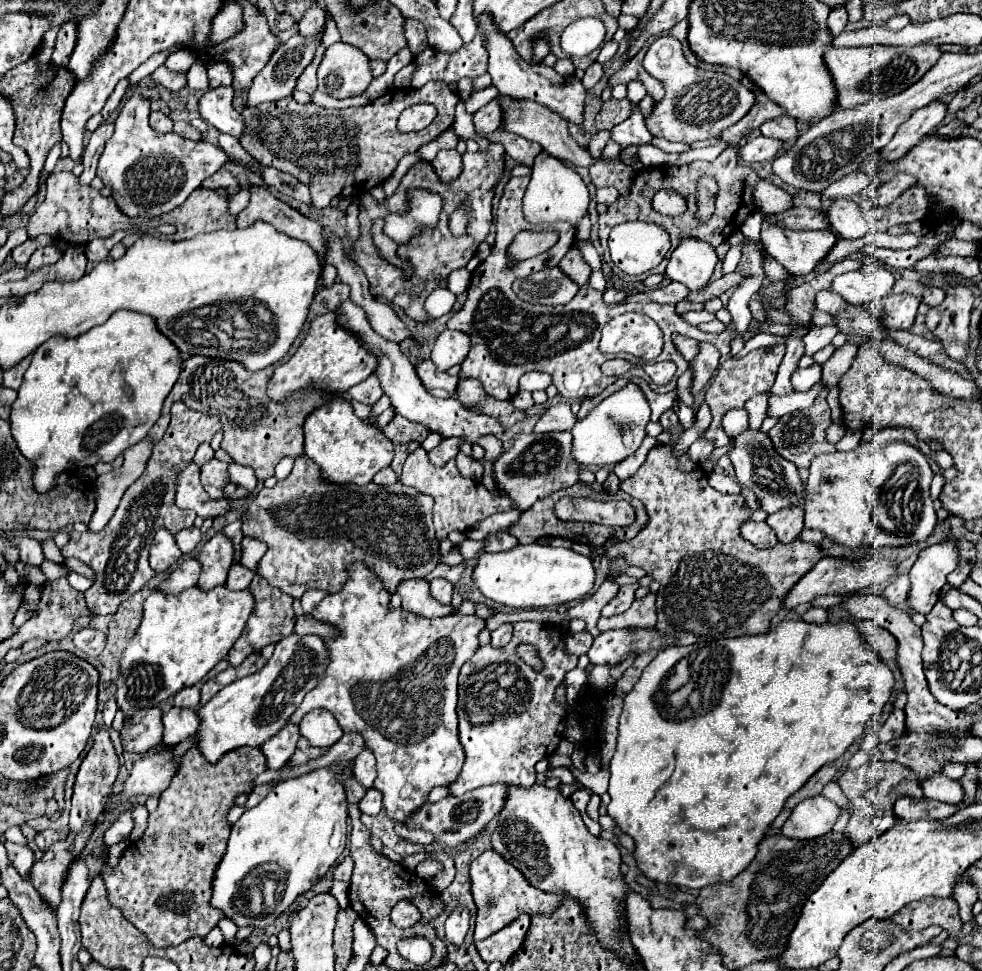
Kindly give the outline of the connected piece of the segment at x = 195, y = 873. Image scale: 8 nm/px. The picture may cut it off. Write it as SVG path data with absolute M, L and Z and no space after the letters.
M190 748L182 760L178 774L172 778L172 784L162 792L156 812L150 814L144 836L120 856L120 862L114 870L106 866L108 858L104 858L102 874L108 888L108 900L124 914L126 920L140 928L154 946L168 948L182 944L192 936L204 936L216 926L218 920L224 918L220 910L210 906L210 896L214 870L226 850L230 836L226 814L234 806L234 798L240 792L252 790L252 780L264 770L266 758L258 748L236 748L234 752L222 756L216 764L208 764L196 748Z

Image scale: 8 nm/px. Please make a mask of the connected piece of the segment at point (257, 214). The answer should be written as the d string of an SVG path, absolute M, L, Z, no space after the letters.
M264 188L250 190L250 204L246 210L242 210L238 214L236 224L238 224L238 228L248 228L256 220L268 222L278 232L284 232L290 238L310 244L310 248L320 256L320 266L326 264L322 226L316 220L302 216L298 210L290 208L288 204L284 204L282 200L278 200L274 194L270 194Z

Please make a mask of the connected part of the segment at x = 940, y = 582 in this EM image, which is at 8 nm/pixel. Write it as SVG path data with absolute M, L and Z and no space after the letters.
M944 538L938 544L924 548L910 570L908 606L918 614L928 614L938 602L938 592L946 584L946 576L958 564L954 538Z

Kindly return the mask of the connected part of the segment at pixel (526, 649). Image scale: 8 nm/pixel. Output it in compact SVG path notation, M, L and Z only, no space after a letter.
M520 644L520 646L516 648L516 654L518 654L530 668L534 668L534 672L542 670L542 660L540 660L538 652L536 652L530 644Z

